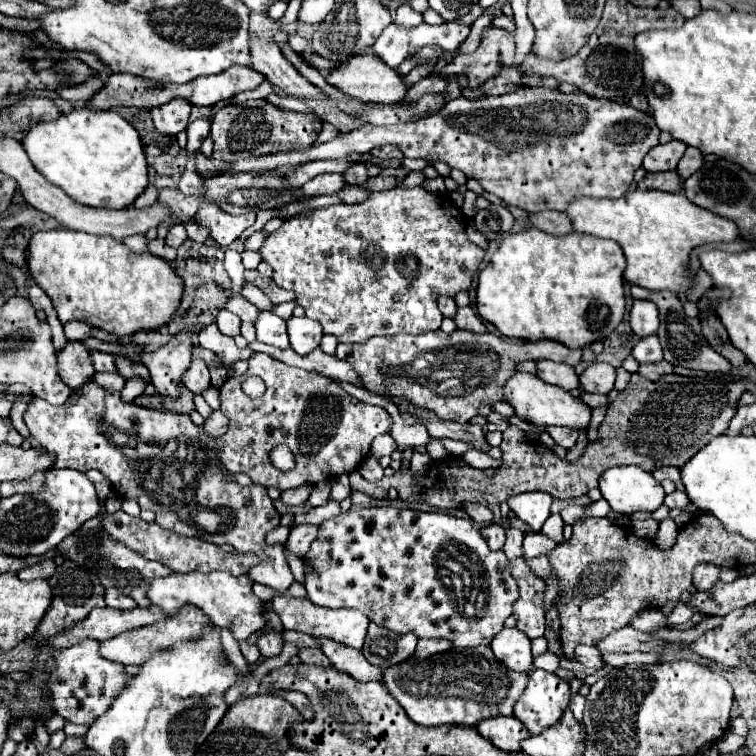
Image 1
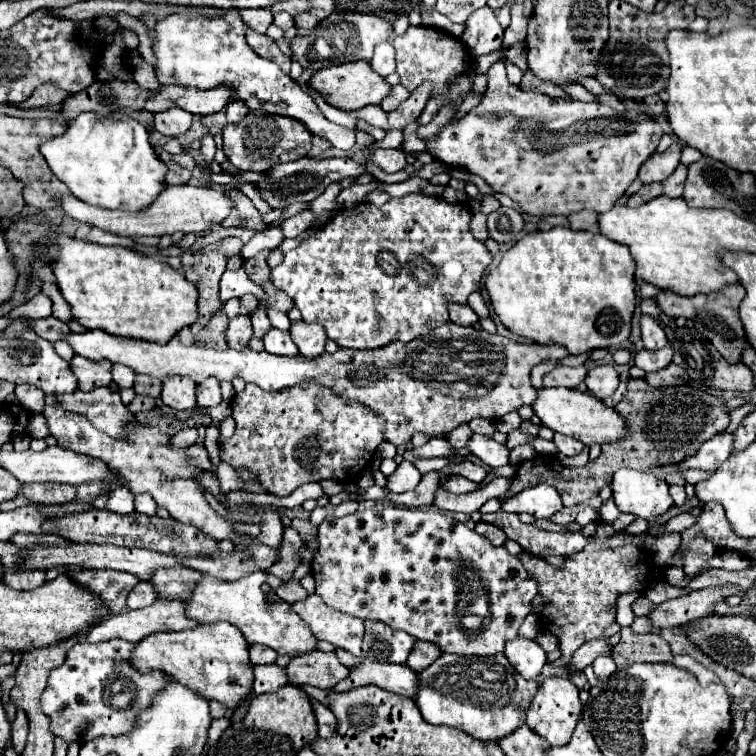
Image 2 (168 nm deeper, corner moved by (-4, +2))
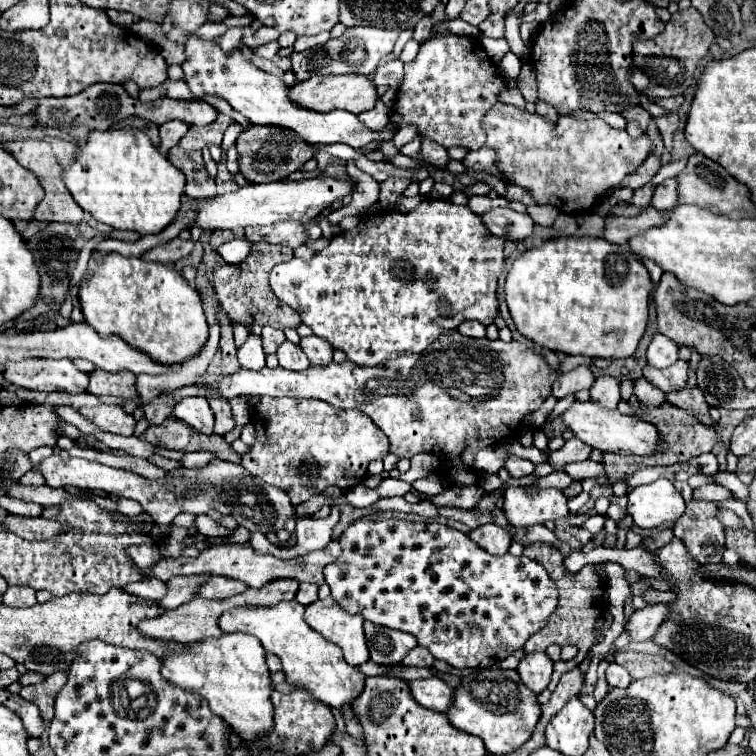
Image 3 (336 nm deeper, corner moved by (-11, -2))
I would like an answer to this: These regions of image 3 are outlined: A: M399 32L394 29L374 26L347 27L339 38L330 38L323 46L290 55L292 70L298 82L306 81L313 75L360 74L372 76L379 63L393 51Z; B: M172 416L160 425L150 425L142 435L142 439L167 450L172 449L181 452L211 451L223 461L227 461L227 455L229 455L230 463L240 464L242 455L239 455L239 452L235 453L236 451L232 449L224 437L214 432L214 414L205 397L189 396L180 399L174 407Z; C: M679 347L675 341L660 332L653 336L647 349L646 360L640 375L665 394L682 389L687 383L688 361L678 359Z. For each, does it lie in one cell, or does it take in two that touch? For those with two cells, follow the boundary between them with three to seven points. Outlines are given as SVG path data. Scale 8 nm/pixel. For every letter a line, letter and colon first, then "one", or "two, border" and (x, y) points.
A: one
B: two, border (173, 417), (183, 420), (198, 431), (213, 432)
C: two, border (678, 359), (662, 368), (644, 363)

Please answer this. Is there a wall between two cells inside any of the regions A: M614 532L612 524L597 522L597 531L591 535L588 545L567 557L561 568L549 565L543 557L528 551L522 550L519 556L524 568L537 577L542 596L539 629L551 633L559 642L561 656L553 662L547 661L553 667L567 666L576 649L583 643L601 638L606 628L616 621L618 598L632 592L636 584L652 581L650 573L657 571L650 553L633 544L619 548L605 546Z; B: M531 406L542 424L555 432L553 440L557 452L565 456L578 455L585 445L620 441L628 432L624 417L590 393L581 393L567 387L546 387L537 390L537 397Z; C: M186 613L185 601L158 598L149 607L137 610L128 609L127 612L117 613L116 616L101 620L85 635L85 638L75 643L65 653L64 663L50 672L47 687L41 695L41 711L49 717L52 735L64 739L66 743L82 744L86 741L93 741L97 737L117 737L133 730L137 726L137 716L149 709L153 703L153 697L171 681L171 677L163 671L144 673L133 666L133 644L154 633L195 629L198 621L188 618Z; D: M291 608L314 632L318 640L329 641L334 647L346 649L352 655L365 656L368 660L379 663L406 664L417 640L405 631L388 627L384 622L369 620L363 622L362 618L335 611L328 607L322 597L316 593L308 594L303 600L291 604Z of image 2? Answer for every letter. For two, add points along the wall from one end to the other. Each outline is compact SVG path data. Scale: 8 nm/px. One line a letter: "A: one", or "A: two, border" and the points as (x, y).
A: one
B: two, border (555, 432), (562, 432), (573, 436), (584, 446)
C: two, border (85, 637), (89, 642), (100, 642), (116, 637), (133, 643)
D: two, border (364, 622), (360, 646), (363, 655)

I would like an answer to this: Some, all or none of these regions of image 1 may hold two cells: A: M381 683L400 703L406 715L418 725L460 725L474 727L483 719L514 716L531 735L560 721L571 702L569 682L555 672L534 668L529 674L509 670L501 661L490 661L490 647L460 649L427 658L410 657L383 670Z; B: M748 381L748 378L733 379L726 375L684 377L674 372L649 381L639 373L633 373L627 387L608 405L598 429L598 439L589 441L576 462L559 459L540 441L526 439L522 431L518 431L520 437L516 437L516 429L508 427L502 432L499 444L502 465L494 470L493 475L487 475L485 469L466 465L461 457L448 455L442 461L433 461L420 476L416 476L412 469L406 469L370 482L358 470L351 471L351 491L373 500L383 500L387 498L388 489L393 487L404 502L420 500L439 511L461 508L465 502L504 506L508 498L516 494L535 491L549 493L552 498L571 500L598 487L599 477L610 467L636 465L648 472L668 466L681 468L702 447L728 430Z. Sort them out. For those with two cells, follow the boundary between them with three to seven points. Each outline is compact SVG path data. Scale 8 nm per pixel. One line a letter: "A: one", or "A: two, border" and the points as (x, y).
A: two, border (529, 674), (523, 691), (512, 707), (513, 715)
B: one

